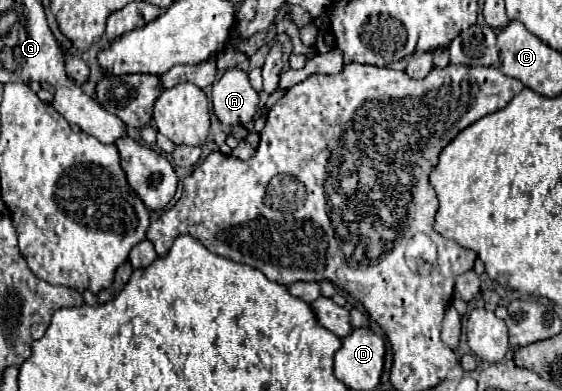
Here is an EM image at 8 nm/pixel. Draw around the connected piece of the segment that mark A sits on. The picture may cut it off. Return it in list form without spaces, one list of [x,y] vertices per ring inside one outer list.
[[[226,69],[212,85],[214,113],[224,125],[246,125],[258,109],[258,93],[242,69]]]

